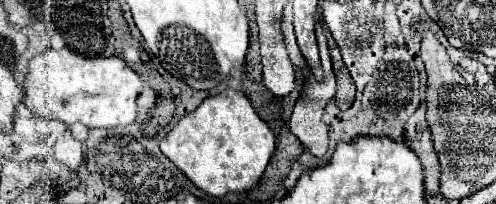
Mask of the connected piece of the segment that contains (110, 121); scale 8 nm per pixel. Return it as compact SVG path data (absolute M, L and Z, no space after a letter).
M63 46L61 50L45 50L29 60L29 70L25 78L25 106L45 118L57 118L65 124L75 124L81 122L87 128L105 128L105 126L129 126L137 118L137 104L135 100L139 98L143 90L143 80L137 72L133 72L125 60L119 56L81 56L73 52L71 48Z

